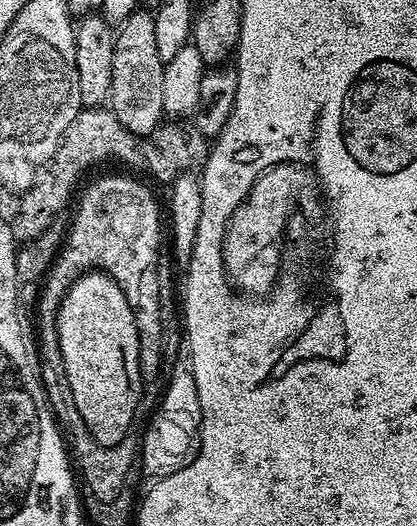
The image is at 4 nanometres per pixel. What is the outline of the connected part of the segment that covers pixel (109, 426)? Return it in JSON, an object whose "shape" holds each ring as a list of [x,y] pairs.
{"shape":[[[81,275],[61,299],[57,311],[58,343],[61,345],[62,363],[66,379],[70,381],[74,405],[89,434],[99,445],[114,447],[133,432],[132,420],[140,405],[140,356],[138,355],[139,333],[135,325],[134,311],[126,301],[122,287],[107,275]]]}

